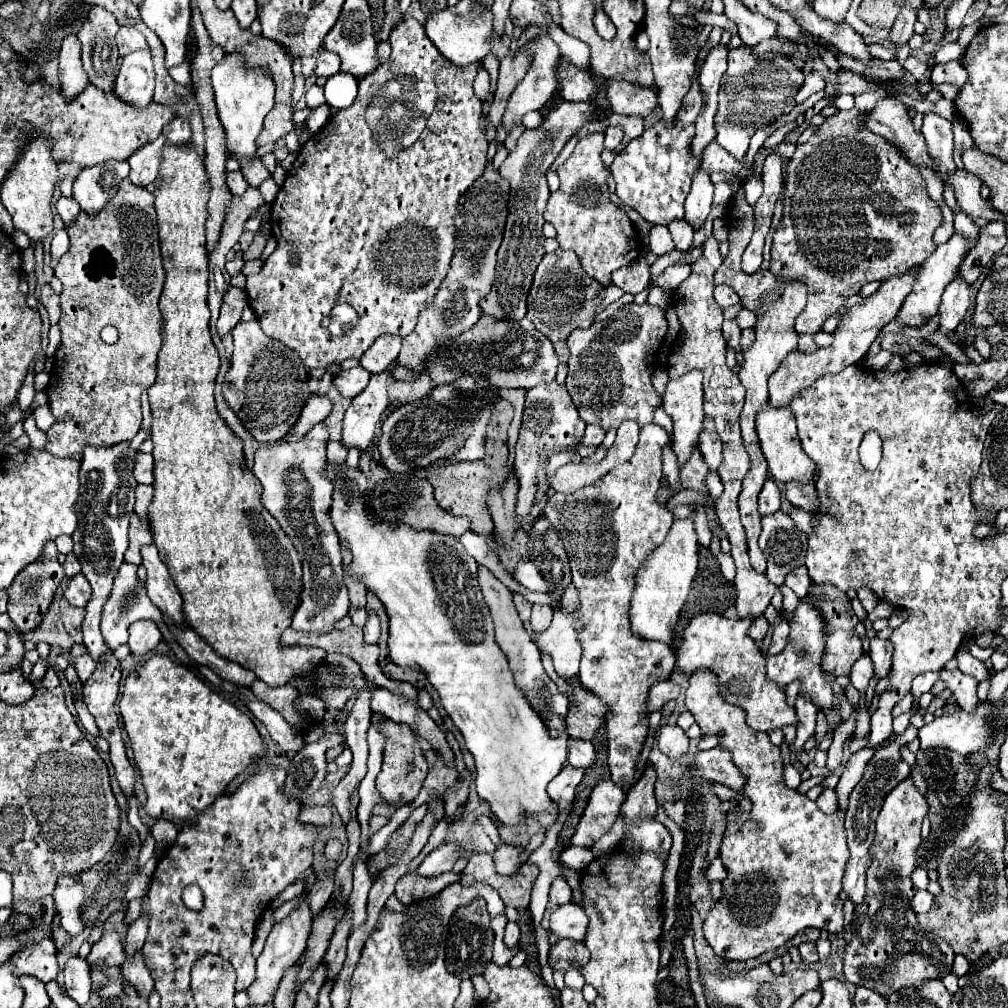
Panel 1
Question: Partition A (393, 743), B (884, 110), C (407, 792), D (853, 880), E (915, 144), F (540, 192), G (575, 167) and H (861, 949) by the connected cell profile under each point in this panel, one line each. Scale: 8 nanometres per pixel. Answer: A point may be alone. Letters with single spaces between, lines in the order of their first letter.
A C
B E
D
F
G
H

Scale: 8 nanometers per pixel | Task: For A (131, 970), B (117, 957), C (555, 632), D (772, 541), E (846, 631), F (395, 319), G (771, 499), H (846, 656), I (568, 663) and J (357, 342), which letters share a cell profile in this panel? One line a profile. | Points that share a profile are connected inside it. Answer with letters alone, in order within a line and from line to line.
A
B
C I
D
E H
F J
G

